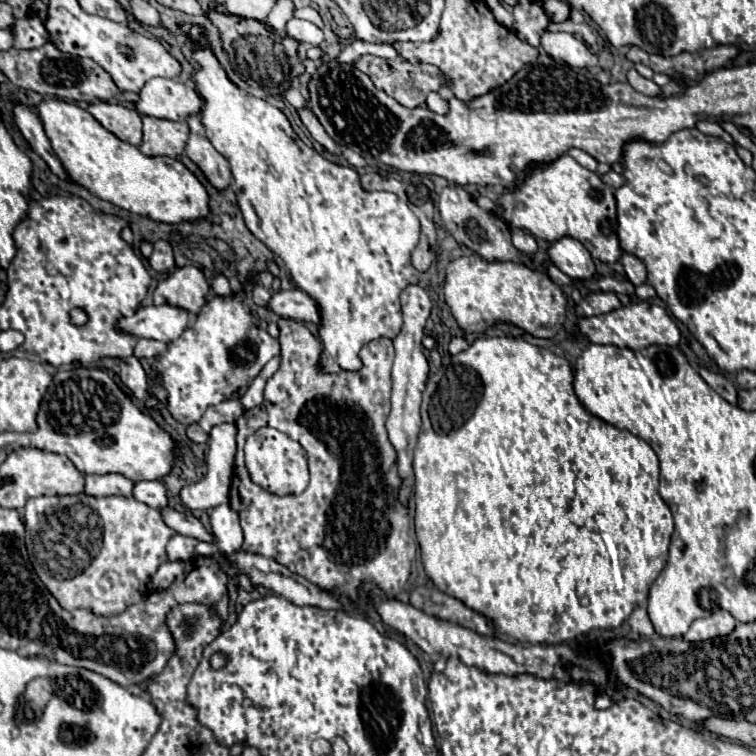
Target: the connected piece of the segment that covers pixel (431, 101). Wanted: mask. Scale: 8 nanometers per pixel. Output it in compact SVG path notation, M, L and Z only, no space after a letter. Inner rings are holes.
M430 93L428 99L426 99L426 105L428 105L434 113L446 113L446 111L448 111L448 105L438 97L438 93Z

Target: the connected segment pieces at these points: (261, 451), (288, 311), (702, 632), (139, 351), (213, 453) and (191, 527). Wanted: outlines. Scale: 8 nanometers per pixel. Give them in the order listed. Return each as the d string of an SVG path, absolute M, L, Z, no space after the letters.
M271 427L260 428L247 438L244 455L252 481L264 487L266 491L276 493L276 495L290 495L290 493L302 493L306 489L308 485L306 451L302 449L298 441L286 437L286 433L276 431Z
M302 289L278 291L276 295L272 295L268 309L280 317L290 317L296 321L306 321L306 323L320 323L322 319L318 303Z
M715 607L712 609L710 617L696 619L690 625L684 639L686 641L706 641L706 639L728 635L734 627L736 627L734 617L728 611Z
M138 339L136 347L134 347L134 355L138 359L144 359L144 357L158 357L160 353L166 351L166 343L162 341L154 341L154 339Z
M222 423L216 425L210 431L210 443L208 443L208 455L206 455L206 465L208 473L202 481L188 485L180 491L180 499L188 509L214 509L222 503L228 501L230 493L230 477L232 477L232 465L234 465L234 455L236 455L236 425Z
M164 507L160 513L162 513L162 519L166 521L166 525L170 525L170 529L174 529L176 533L196 537L200 541L214 541L214 537L202 527L202 523L194 515L180 513L172 507Z

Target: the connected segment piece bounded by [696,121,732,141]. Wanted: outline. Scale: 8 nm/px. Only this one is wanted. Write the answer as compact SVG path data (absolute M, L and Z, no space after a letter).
M698 121L698 125L696 125L702 133L706 133L706 135L716 135L716 137L722 137L722 139L726 139L726 141L732 141L732 137L718 125L718 123L714 123L714 121Z

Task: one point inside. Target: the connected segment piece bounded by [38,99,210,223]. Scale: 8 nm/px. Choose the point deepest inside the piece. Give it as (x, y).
(161, 188)

